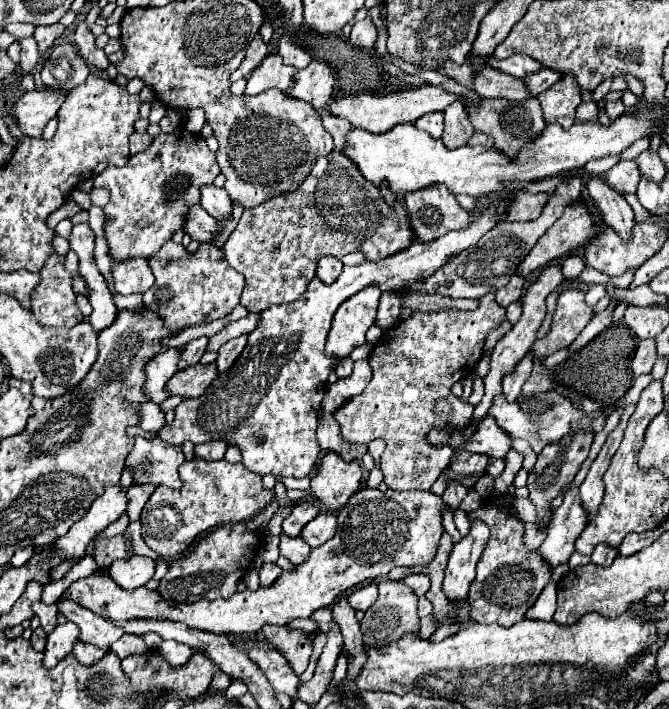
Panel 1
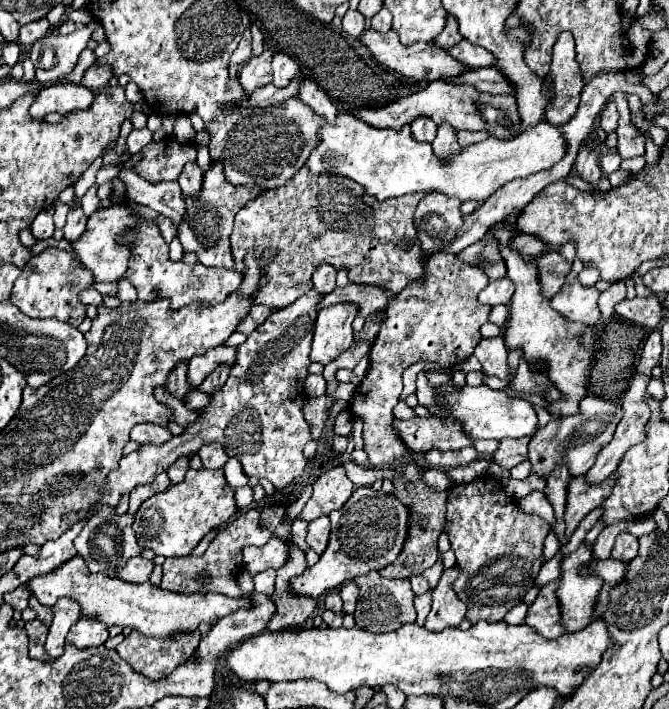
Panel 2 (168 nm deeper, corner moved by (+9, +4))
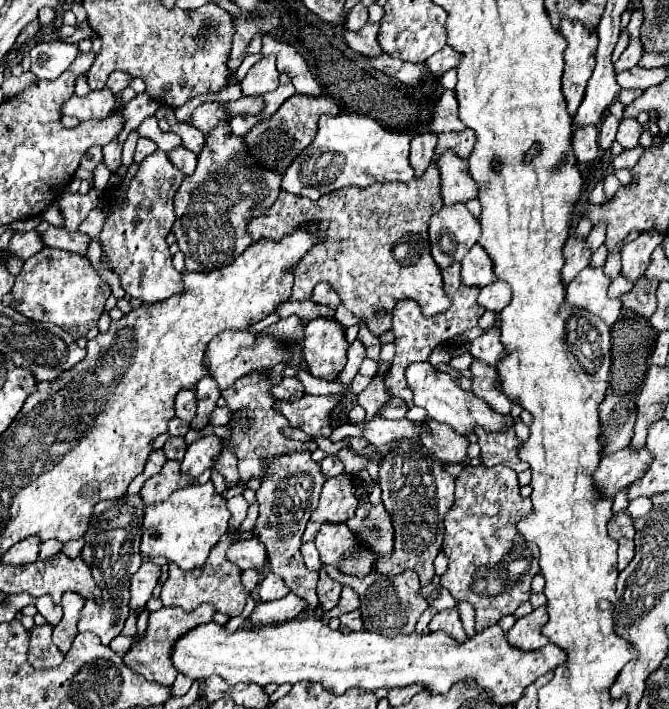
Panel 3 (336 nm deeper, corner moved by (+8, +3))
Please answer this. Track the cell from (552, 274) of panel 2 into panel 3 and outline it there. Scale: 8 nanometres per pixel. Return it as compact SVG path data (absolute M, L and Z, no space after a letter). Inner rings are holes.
M571 235L571 237L569 237L569 241L565 243L565 259L567 259L567 261L565 261L565 267L563 267L563 271L561 271L565 285L571 283L571 281L575 279L575 275L577 275L585 265L589 265L591 255L593 255L593 251L587 249L585 239L581 239L581 237L577 237L577 235Z

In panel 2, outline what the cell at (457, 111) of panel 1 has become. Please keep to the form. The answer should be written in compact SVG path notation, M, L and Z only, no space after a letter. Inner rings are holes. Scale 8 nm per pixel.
M440 124L432 148L438 156L448 156L448 152L456 152L456 148L460 148L460 144L456 142L456 130L450 128L450 124Z

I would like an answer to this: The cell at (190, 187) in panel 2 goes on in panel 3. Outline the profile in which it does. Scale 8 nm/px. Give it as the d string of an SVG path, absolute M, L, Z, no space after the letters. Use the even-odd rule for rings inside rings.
M183 145L171 149L171 151L167 153L167 157L169 157L169 161L171 161L177 169L181 169L185 175L193 173L193 169L195 169L195 165L197 165L197 155L195 155L193 151L185 149Z

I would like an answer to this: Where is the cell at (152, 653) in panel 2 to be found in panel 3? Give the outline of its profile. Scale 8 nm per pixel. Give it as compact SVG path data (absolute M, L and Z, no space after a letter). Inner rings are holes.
M205 603L201 607L197 607L195 611L183 611L183 609L167 609L163 607L161 611L155 611L151 613L149 617L149 625L147 625L147 635L141 639L141 641L135 641L131 651L123 657L123 661L139 675L143 675L147 681L153 681L153 683L159 683L159 685L165 685L165 687L171 687L175 677L177 677L177 671L169 665L169 649L173 647L173 641L177 641L177 637L181 637L181 633L187 633L189 629L197 627L197 625L203 625L203 623L209 623L213 621L213 615L217 613L217 609L211 605L211 603Z

